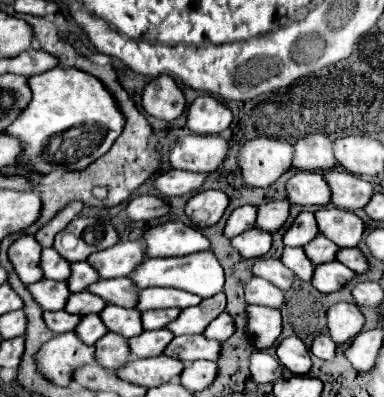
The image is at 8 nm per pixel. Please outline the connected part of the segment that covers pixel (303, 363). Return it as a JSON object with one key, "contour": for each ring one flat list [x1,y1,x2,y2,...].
{"contour":[[290,336,284,338,276,350,278,360,284,368,288,368,292,374,296,376,304,376,310,372,312,368,312,360,310,360,310,352,306,348,306,344,298,338,298,336]]}

